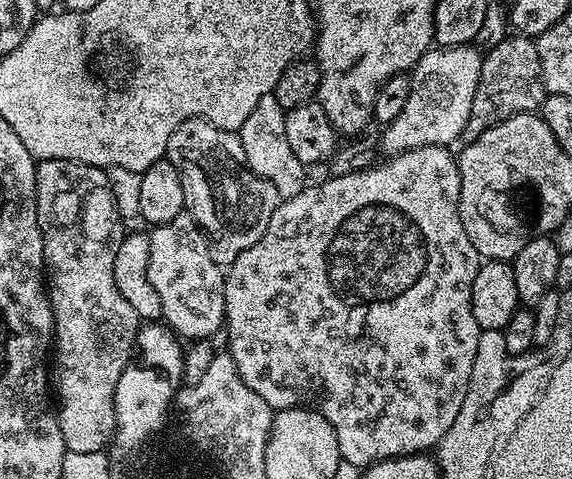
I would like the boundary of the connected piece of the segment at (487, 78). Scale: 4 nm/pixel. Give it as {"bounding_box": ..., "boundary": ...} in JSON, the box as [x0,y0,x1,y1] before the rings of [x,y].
{"bounding_box":[470,35,545,130],"boundary":[[[514,35],[486,50],[473,99],[470,124],[480,130],[493,127],[518,113],[529,113],[542,106],[545,96],[538,44],[526,35]]]}

